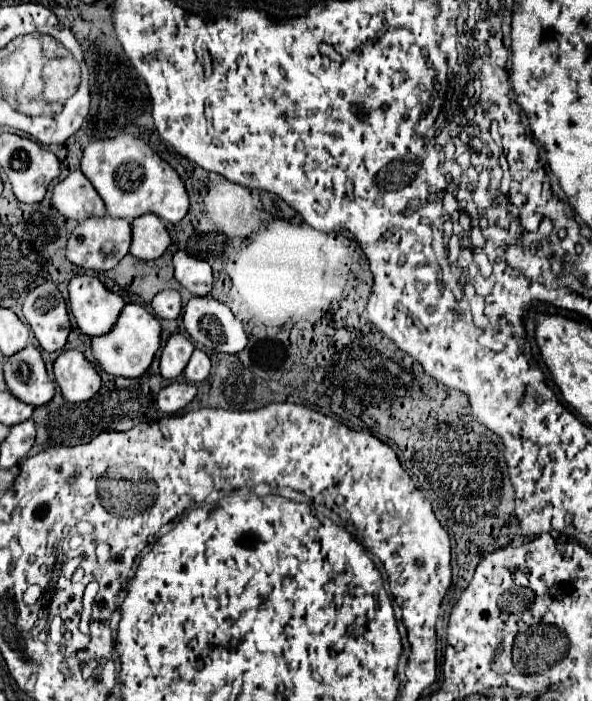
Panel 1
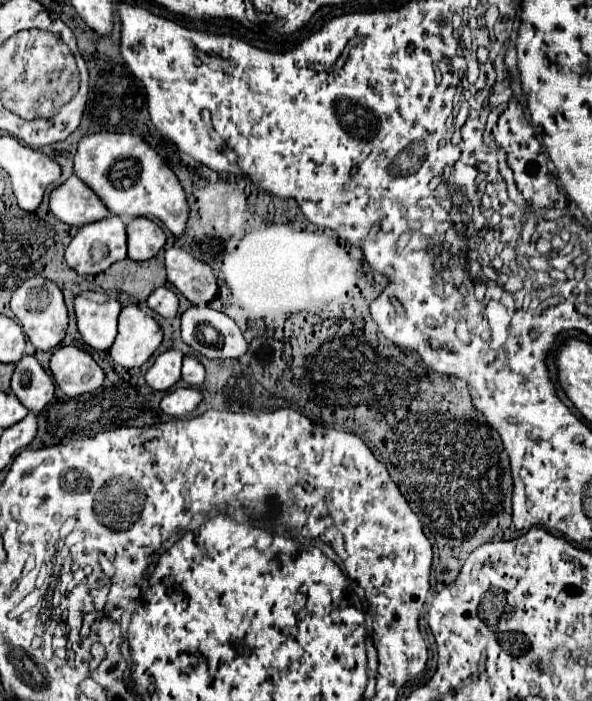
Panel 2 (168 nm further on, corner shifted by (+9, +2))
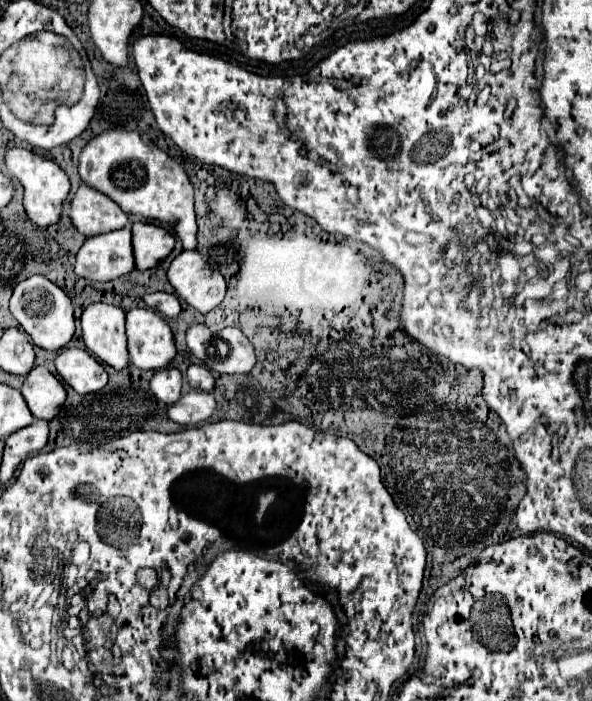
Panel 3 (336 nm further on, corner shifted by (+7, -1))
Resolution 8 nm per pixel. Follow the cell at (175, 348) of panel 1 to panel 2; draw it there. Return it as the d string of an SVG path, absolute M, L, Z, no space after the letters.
M168 349L160 353L146 373L146 383L156 391L168 391L180 379L182 357L184 355L178 349Z

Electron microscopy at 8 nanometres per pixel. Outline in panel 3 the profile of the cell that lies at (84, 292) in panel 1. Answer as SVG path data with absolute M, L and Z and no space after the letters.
M92 304L82 312L82 338L86 348L104 364L122 370L130 366L126 350L124 312L110 304Z

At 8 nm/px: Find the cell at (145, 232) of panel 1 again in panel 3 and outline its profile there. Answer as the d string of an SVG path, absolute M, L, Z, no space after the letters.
M134 222L132 224L132 246L138 270L148 270L158 266L172 250L174 236L162 226L150 222Z

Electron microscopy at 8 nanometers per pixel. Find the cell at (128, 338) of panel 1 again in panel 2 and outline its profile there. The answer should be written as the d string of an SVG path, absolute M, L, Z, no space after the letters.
M126 305L120 311L118 335L108 349L108 357L126 369L142 367L158 349L160 341L162 329L156 319L136 305Z

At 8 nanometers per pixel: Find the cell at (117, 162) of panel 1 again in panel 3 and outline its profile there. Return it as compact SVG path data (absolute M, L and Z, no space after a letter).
M108 130L92 138L82 154L78 172L84 184L104 192L126 214L144 216L168 224L176 230L184 250L196 248L196 214L194 214L194 188L186 172L162 152L148 136L128 130Z

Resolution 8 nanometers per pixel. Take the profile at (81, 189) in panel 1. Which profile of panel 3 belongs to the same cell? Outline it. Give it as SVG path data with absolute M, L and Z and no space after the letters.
M82 184L72 198L70 218L84 236L98 236L128 224L128 214L124 214L116 202L86 184Z

